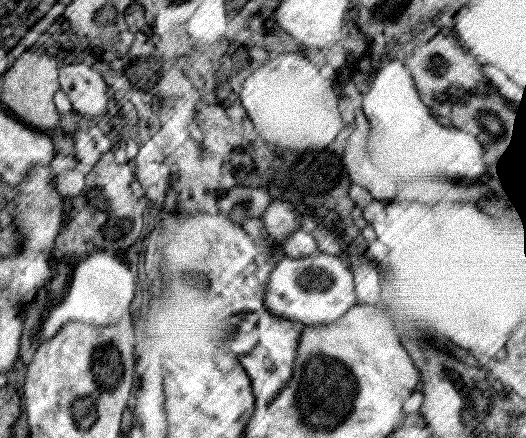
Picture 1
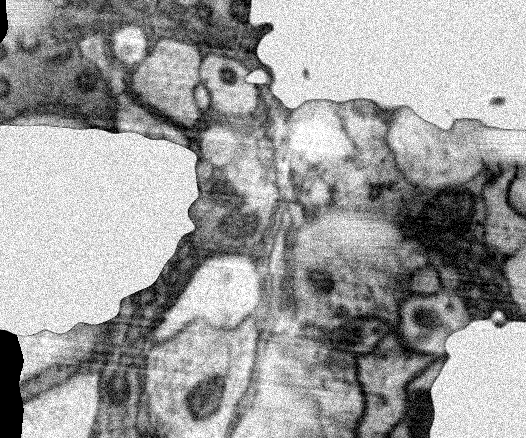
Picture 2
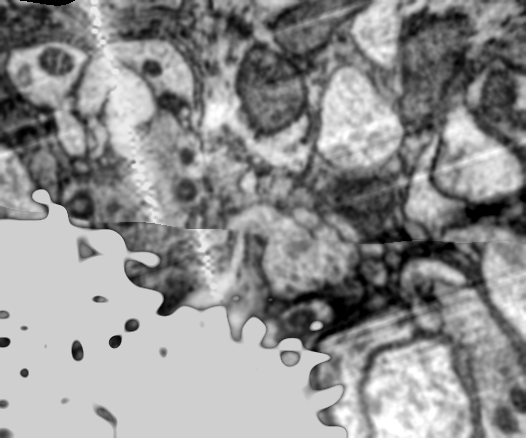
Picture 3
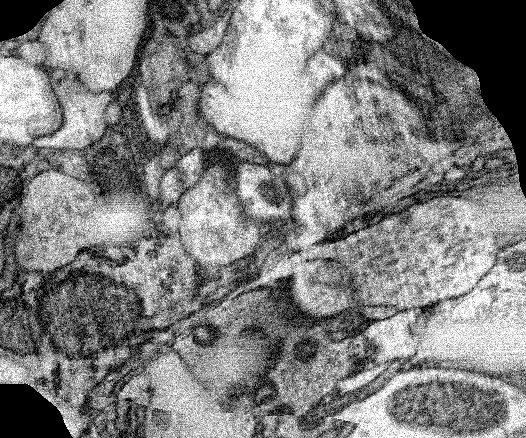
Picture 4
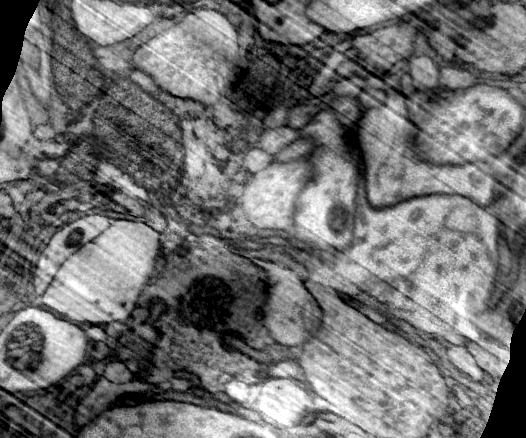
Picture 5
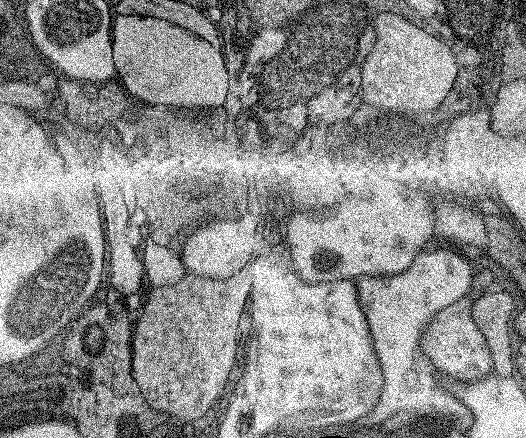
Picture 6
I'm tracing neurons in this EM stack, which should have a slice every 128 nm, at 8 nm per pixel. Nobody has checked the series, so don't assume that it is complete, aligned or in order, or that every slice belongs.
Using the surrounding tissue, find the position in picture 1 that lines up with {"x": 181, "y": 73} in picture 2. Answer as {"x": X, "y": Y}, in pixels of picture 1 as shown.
{"x": 44, "y": 86}

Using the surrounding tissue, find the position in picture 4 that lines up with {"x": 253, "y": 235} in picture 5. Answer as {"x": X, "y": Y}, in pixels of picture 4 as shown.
{"x": 234, "y": 270}

